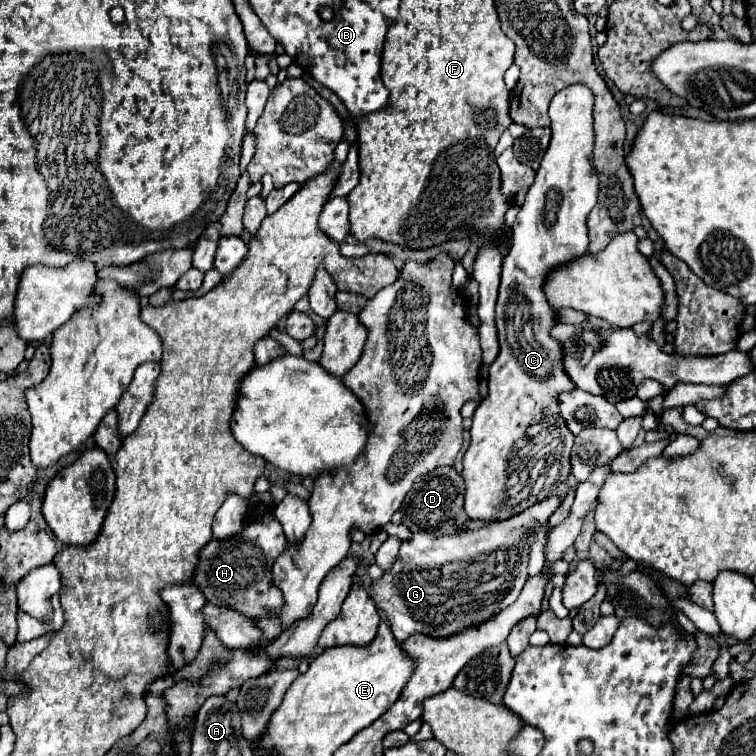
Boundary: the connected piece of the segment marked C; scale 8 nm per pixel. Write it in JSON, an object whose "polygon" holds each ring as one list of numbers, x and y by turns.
{"polygon":[[570,84,566,86,566,90,558,92,552,102,550,102,550,128,552,128,552,140,550,146,540,162,540,168,536,172,536,182,532,184,532,188,526,194,526,202,520,208,518,216,516,216,516,224,514,224,514,234,512,234,512,246,510,252,506,254,506,258,502,260,502,278,500,278,500,290,498,290,498,302,496,302,496,330,498,330,498,342,500,342,500,352,496,356,496,360,490,366,490,376,488,376,488,396,478,404,478,408,474,410,472,416,472,442,470,448,464,454,464,482,466,482,466,496,464,496,464,510,472,520,508,520,510,516,520,514,522,510,530,508,532,504,548,498,550,494,558,492,558,486,564,484,570,476,570,452,574,446,574,434,570,434,566,422,562,422,560,414,558,414,558,394,560,392,570,392,574,390,574,382,570,382,570,376,566,374,564,366,562,366,562,344,556,342,556,338,550,338,550,330,560,322,558,320,558,312,556,308,550,306,548,298,544,296,544,284,546,278,558,268,558,266,566,266,568,262,584,256,588,252,588,244,590,244,590,236,588,236,588,226,586,226,586,218,590,214,590,210,596,206,598,202,598,176,592,168,592,152,594,152,594,126,592,126,592,108,594,108,594,94,590,92,588,86,582,84]]}

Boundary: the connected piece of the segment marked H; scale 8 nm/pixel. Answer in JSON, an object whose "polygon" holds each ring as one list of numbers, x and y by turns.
{"polygon":[[272,514,264,516,258,522,248,522,238,536,226,540,212,538,200,552,200,564,194,582,204,592,210,604,234,608,248,614,250,618,276,614,284,606,284,602,282,592,278,592,278,586,274,586,272,566,284,550,286,538,282,526]]}

